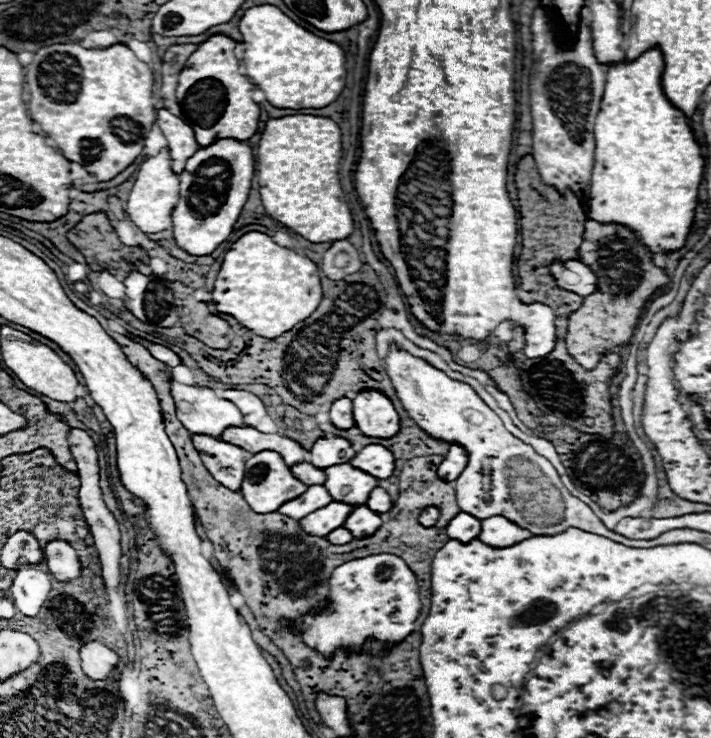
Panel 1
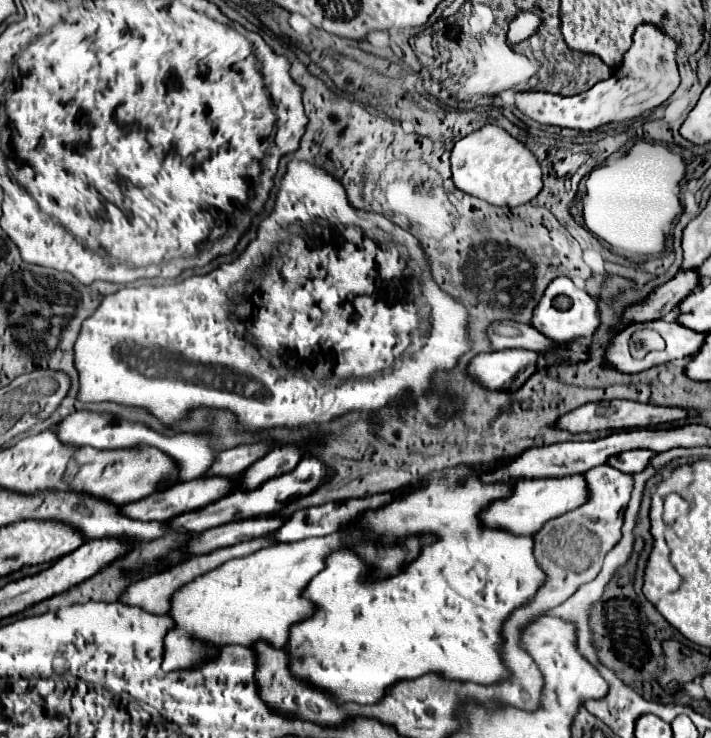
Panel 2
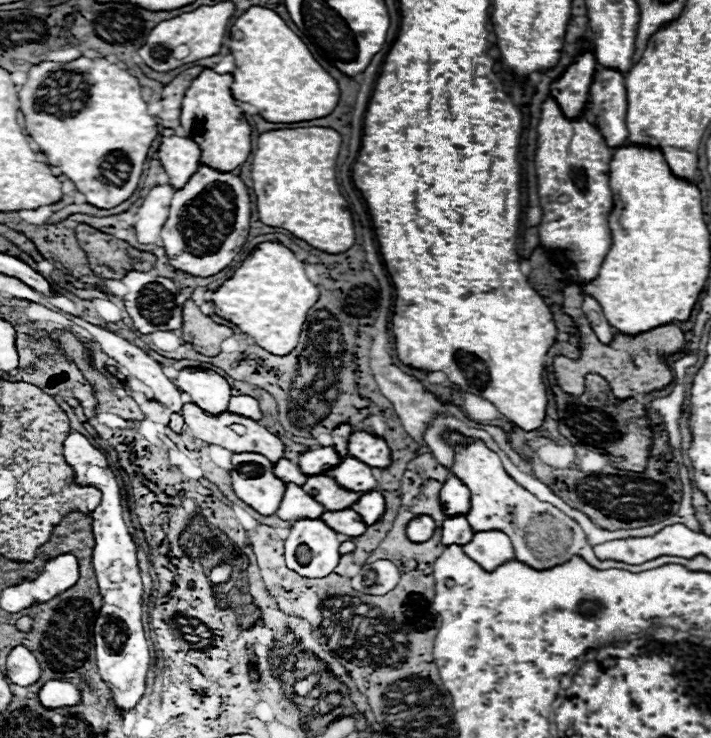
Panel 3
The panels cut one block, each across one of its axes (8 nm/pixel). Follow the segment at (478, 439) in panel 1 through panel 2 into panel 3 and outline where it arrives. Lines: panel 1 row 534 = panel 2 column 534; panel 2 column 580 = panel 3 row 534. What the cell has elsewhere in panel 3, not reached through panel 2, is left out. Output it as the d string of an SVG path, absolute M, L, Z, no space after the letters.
M474 440L468 448L462 448L462 446L456 448L456 462L454 462L452 472L470 488L472 506L466 516L470 520L470 528L474 528L474 532L482 532L482 530L506 532L506 536L510 536L510 542L514 546L514 558L534 570L548 570L548 568L560 566L560 564L568 562L572 556L582 556L590 566L594 566L598 570L622 568L622 570L632 573L654 569L669 563L684 566L684 560L694 560L694 558L660 556L641 565L598 560L592 552L592 546L586 542L584 530L572 518L568 518L564 512L560 512L558 508L554 508L548 502L536 500L530 492L526 492L522 486L518 486L504 472L498 454L488 450L480 440Z

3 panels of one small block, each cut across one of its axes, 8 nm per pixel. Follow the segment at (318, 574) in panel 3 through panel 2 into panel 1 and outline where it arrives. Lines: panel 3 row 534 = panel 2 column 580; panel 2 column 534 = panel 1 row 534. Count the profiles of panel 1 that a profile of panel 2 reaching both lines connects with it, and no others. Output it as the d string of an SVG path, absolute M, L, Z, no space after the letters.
M330 502L326 508L320 508L320 510L308 514L306 518L302 518L298 524L306 534L326 538L332 530L336 530L344 524L346 516L350 516L352 510L354 510L354 506L350 506L350 504Z

